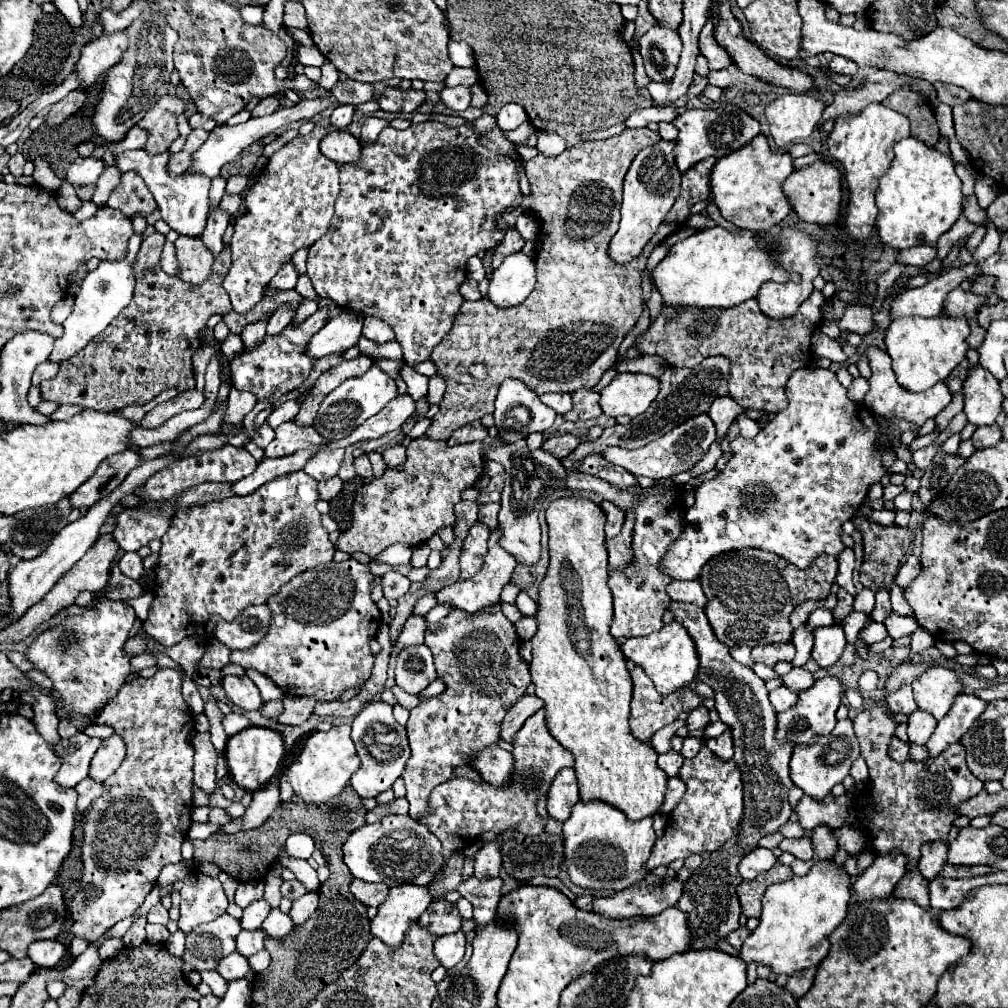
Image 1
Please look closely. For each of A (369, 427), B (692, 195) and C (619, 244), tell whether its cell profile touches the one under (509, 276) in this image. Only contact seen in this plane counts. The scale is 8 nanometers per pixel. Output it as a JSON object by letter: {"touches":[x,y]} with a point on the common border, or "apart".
{"A":"apart","B":{"touches":[526,298]},"C":"apart"}

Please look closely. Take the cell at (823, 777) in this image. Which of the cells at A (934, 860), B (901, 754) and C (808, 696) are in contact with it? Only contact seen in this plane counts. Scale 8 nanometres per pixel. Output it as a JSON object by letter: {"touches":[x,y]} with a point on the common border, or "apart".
{"A":"apart","B":"apart","C":{"touches":[816,736]}}

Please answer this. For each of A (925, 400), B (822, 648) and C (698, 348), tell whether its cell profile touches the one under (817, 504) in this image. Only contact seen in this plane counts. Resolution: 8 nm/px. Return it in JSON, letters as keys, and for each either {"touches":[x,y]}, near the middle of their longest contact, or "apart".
{"A":{"touches":[904,419]},"B":"apart","C":{"touches":[786,384]}}

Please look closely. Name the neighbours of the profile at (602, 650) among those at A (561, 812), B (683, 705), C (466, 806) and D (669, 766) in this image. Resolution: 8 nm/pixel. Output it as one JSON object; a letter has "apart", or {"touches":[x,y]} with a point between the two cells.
{"A":{"touches":[577,783]},"B":{"touches":[629,714]},"C":{"touches":[556,739]},"D":{"touches":[661,767]}}

